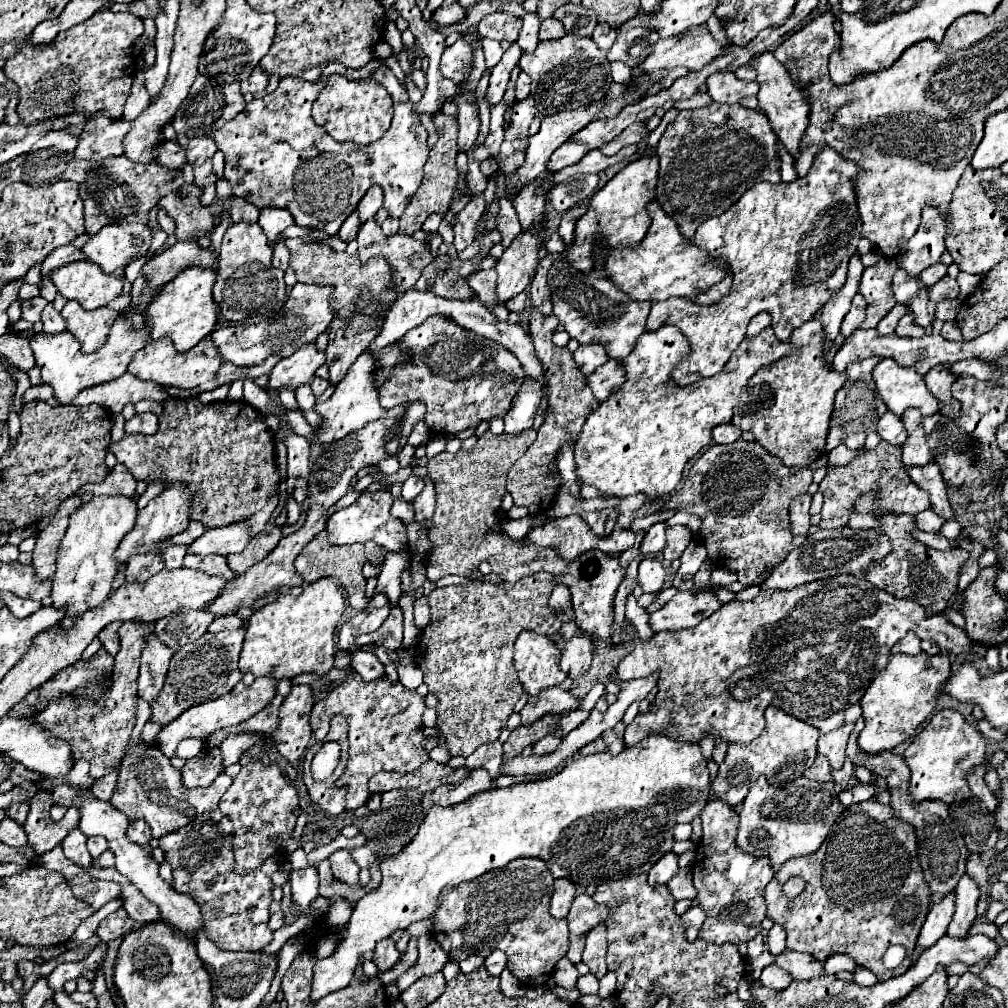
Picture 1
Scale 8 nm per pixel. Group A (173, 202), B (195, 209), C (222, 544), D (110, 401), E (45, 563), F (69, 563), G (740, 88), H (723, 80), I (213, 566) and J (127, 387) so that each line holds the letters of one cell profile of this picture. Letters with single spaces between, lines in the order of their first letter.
A B
C
D J
E
F
G H
I

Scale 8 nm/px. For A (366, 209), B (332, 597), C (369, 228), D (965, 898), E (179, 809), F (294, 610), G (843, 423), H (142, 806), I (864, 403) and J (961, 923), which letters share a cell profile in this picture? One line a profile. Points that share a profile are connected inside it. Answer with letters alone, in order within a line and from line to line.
A
B F
C
D J
E H
G I

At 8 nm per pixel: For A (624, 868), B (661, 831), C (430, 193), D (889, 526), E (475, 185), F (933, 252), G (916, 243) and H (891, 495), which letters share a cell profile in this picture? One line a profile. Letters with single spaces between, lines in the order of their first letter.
A B
C
D
E
F G
H

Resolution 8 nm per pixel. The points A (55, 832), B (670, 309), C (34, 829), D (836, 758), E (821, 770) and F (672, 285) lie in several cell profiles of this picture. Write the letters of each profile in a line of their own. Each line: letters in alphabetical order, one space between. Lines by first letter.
A C
B
D
E
F

